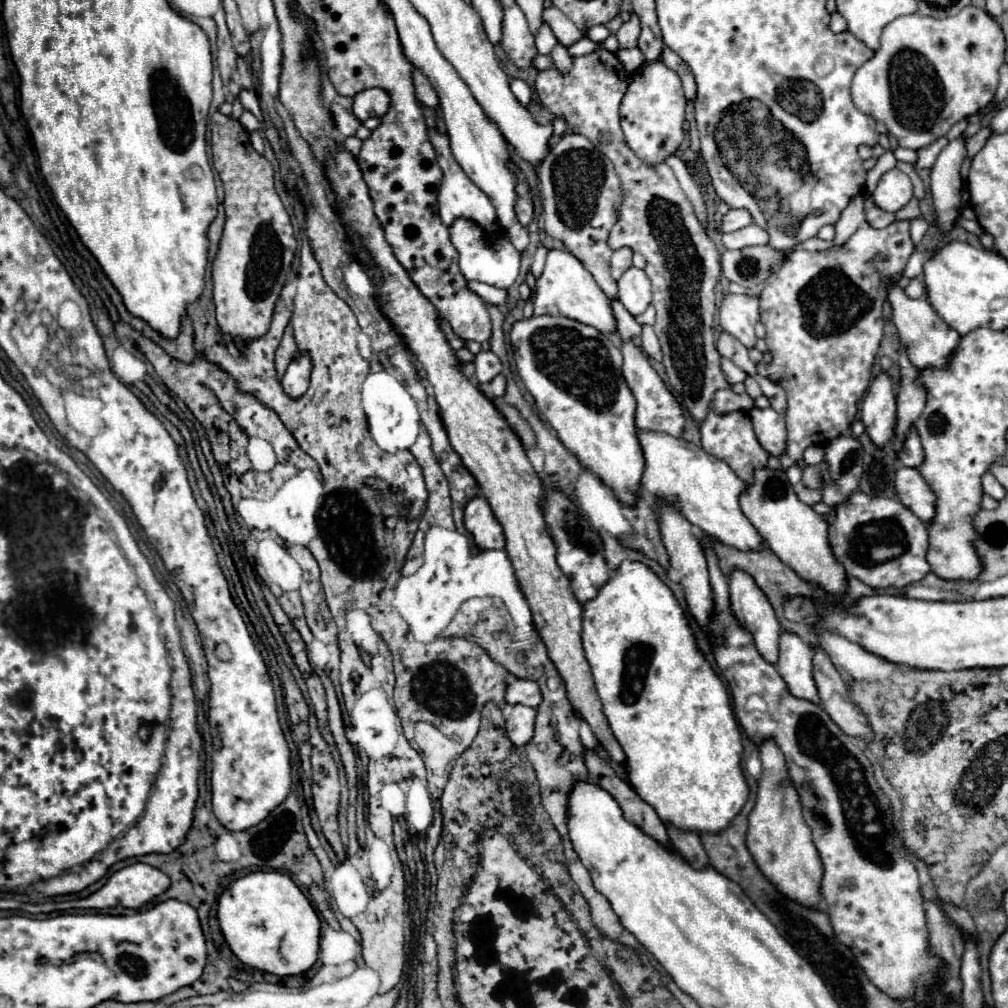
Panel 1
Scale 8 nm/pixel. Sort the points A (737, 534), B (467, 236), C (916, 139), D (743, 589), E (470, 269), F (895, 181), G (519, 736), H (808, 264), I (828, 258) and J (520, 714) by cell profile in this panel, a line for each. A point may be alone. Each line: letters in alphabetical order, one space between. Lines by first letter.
A
B E
C
D
F
G J
H I

